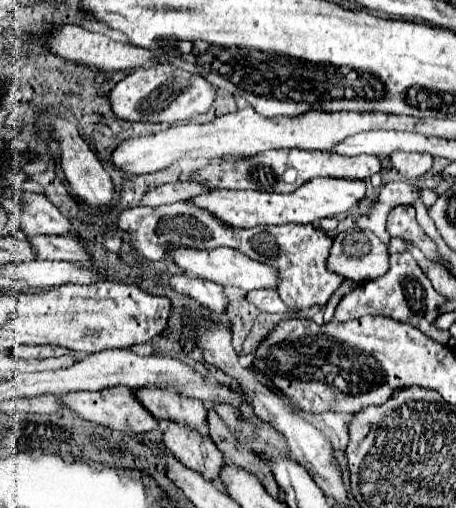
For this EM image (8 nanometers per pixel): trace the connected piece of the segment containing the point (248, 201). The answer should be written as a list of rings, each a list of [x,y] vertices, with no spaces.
[[[313,178],[309,184],[303,184],[291,194],[269,194],[253,190],[211,190],[191,198],[197,206],[213,212],[219,220],[237,228],[253,228],[259,224],[309,224],[327,216],[337,216],[351,210],[365,198],[363,180],[345,180],[345,178]]]

